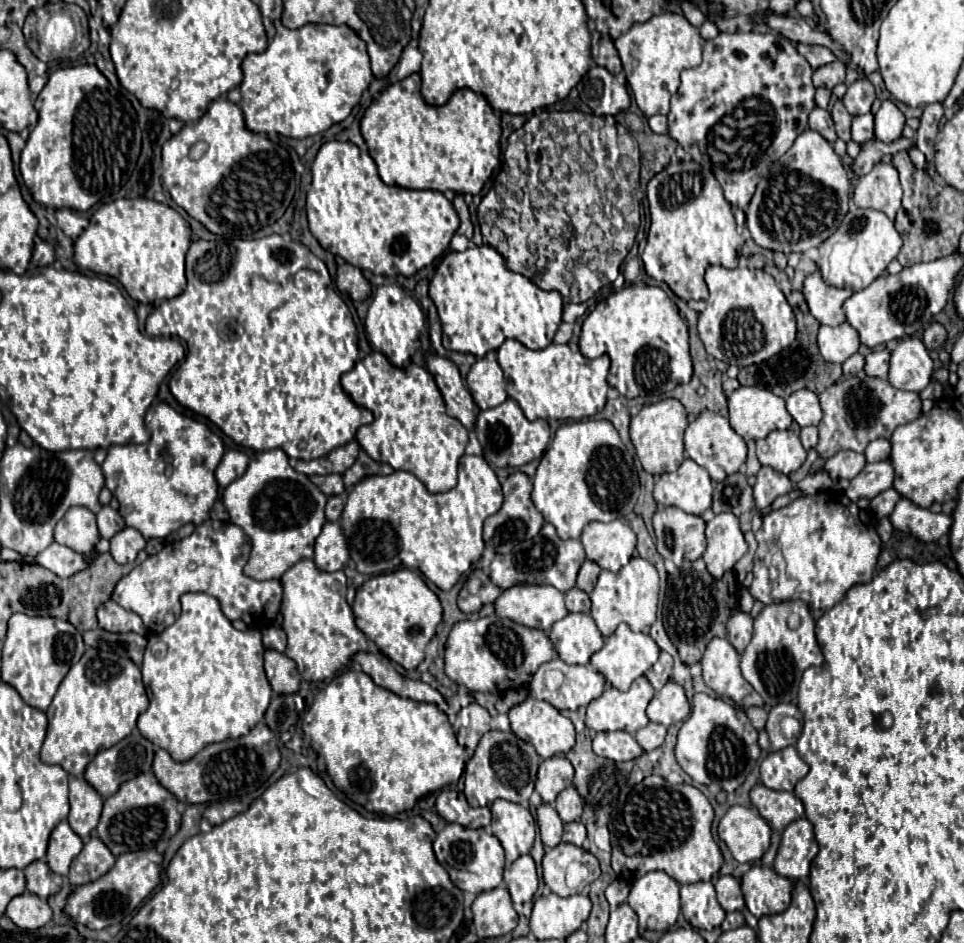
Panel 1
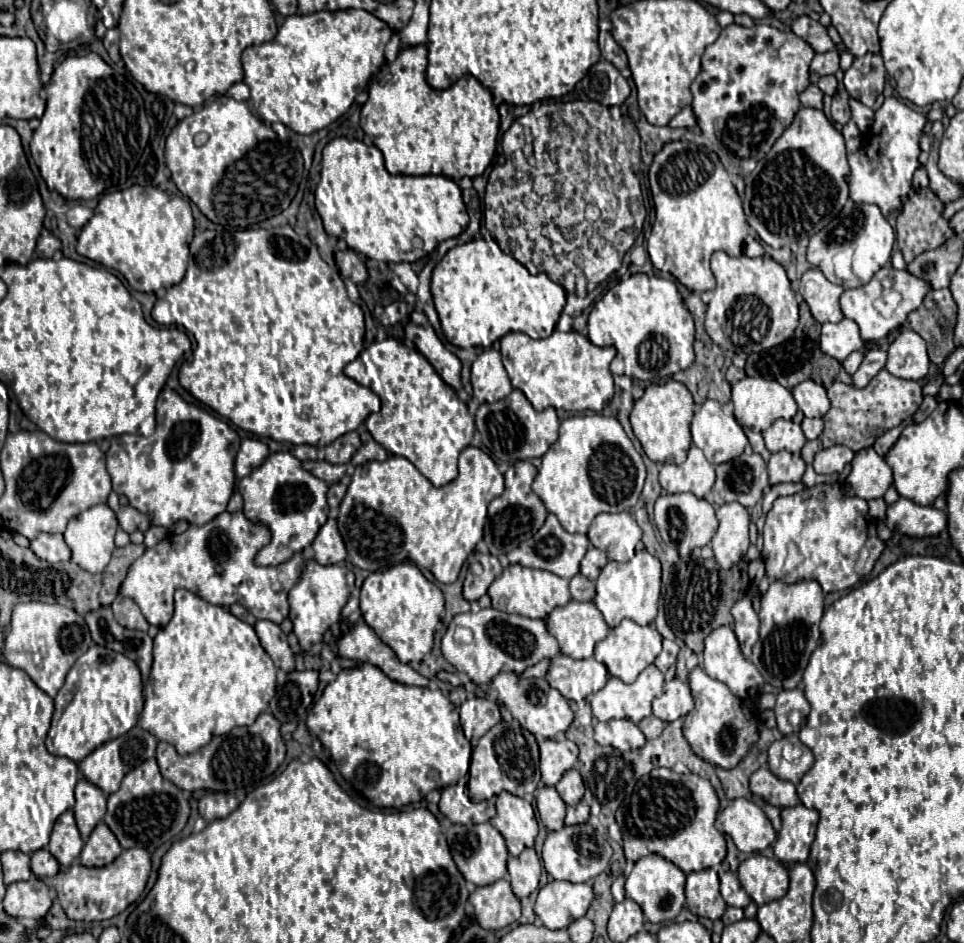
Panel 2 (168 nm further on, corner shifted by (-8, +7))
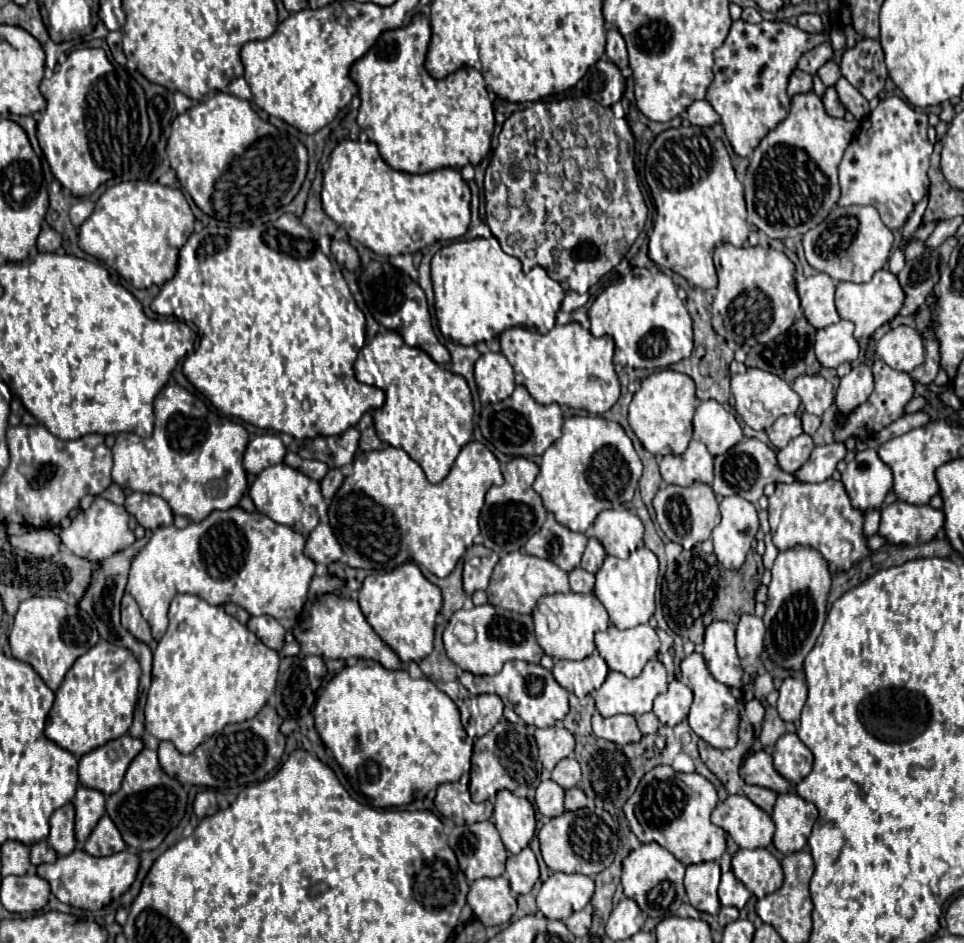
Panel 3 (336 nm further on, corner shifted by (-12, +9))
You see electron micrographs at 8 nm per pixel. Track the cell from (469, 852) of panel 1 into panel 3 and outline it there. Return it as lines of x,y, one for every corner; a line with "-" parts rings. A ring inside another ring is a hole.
489,820
455,826
449,834
449,846
457,854
467,882
485,876
497,878
505,872
507,850
497,828

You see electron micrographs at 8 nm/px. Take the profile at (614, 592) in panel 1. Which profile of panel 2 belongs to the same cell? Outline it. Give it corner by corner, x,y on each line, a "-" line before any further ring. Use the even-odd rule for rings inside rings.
647,550
635,552
635,556
633,554
633,558
625,564
609,560
603,566
595,586
597,594
593,602
601,610
609,628
615,628
625,618
637,622
639,626
650,626
657,616
657,602
661,594
661,562

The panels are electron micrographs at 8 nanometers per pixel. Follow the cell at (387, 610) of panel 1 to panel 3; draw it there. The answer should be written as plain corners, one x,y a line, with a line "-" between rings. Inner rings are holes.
405,562
387,574
367,576
359,590
359,606
373,630
403,662
421,662
433,652
435,618
443,606
443,596
441,590
423,576
415,562

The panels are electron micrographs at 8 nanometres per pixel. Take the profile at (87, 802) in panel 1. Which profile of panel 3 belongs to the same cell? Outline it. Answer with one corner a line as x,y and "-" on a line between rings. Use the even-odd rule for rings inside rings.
79,786
73,798
73,806
77,812
75,818
75,832
77,832
77,846
83,848
85,840
93,832
99,818
105,814
105,796
93,788

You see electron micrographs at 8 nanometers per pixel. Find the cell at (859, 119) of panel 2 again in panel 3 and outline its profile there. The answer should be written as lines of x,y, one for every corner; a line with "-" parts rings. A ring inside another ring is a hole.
841,78
837,84
835,84
835,90
837,90
837,94
839,94
839,100
845,104
845,108
855,116
855,120
865,120
867,116
869,116
869,112
871,112
871,108
869,108
869,102
845,80
845,78

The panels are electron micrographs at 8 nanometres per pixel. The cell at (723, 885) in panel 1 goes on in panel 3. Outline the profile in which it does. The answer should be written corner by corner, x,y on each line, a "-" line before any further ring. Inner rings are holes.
725,872
721,876
721,884
719,884
721,906
735,906
741,910
749,898
751,898
751,892
745,888
745,884
741,884
735,878
733,872

